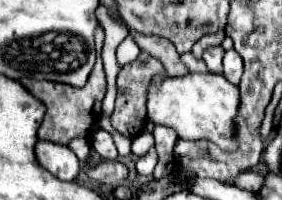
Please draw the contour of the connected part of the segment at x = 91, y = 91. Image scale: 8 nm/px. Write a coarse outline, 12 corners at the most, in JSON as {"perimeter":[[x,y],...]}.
{"perimeter":[[101,58],[83,88],[23,78],[47,106],[39,140],[85,138],[107,86]]}

